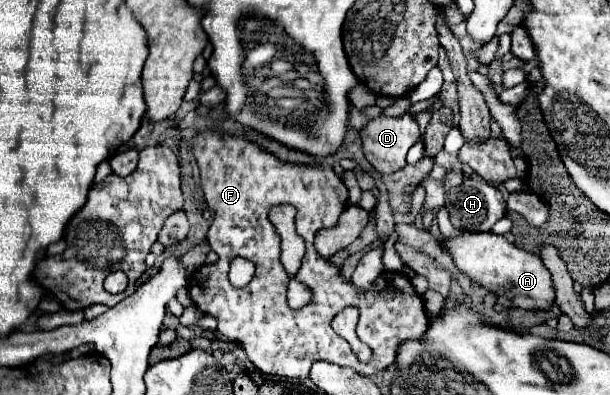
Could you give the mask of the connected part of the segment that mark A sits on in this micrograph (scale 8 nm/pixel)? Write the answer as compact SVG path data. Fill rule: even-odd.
M462 233L452 239L440 241L456 263L456 267L474 283L496 295L506 295L516 307L522 309L548 309L554 303L554 285L550 271L534 253L518 249L508 243L504 235L496 233Z

